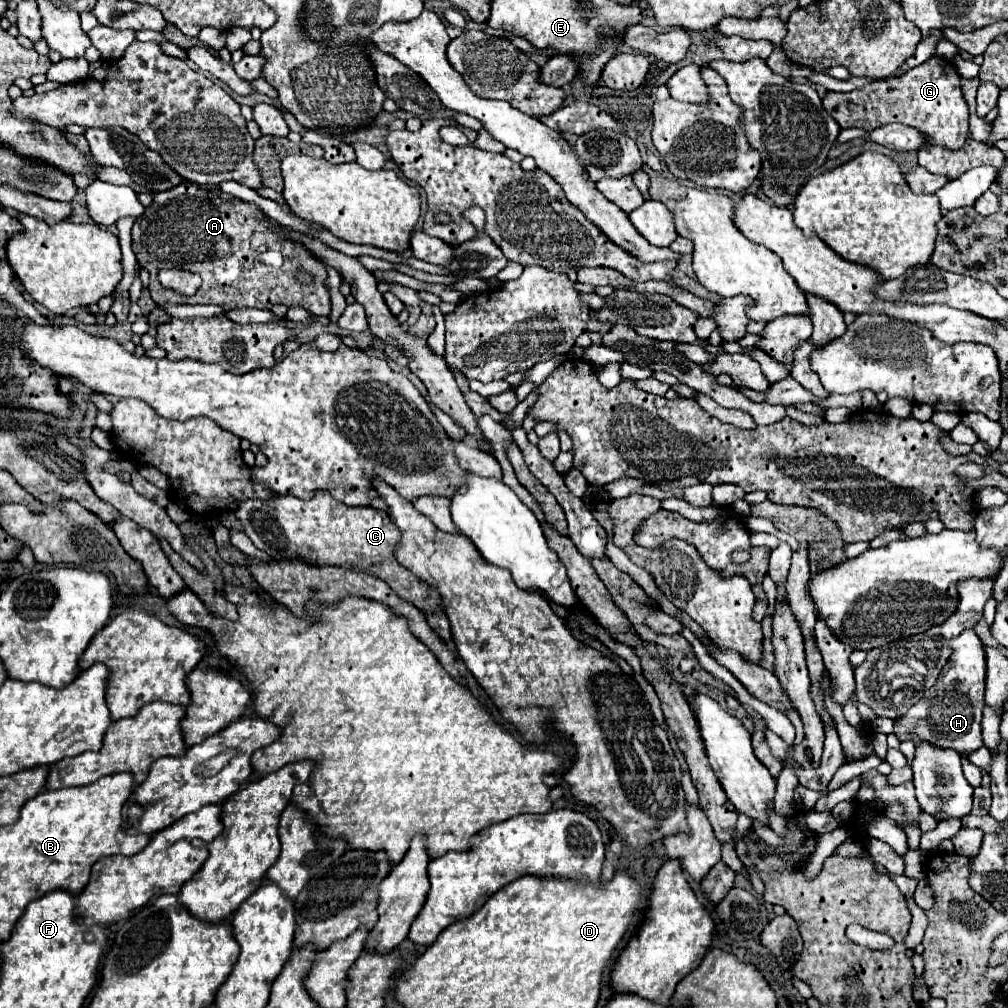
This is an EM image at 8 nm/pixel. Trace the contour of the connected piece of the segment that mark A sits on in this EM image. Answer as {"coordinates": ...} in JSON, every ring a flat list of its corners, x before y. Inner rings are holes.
{"coordinates":[[186,182,154,194,154,202,132,226,132,250,140,266,150,272,148,290,160,308,166,304,216,304,224,310,270,310,274,304,284,304,302,306,314,316,330,316,324,264,304,244,266,226,266,214,256,204,224,194,218,186],[172,266,188,268,202,276,202,286,194,296,160,288,158,272],[300,270,308,272,312,282,300,282]]}

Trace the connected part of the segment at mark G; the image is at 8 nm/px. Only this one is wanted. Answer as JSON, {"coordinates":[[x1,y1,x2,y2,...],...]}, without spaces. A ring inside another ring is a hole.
{"coordinates":[[932,56,924,64,910,68,902,76,876,80,868,86,856,88,848,94,826,92,824,94,824,110,840,124,840,128,880,128,890,122,900,122,920,130,926,136,924,146,942,146,948,150,958,150,968,140,968,104,960,90,960,76,956,68]]}

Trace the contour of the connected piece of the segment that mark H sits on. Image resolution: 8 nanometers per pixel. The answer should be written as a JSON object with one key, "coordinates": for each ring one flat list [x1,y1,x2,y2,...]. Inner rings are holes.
{"coordinates":[[974,630,962,632,952,640,950,662,942,668,936,684,914,704,902,718,894,722,894,736,914,744,928,742,936,748,952,748,958,754,972,754,982,746,980,720,984,710,986,686,986,652]]}

